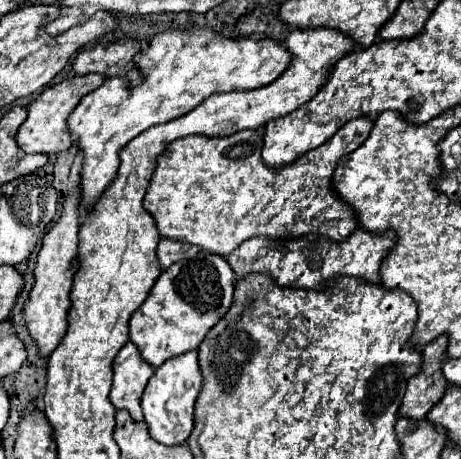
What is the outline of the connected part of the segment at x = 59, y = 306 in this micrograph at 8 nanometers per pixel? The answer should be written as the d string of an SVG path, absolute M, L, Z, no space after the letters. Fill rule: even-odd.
M75 189L65 197L63 203L63 213L59 221L49 229L49 233L43 237L41 251L37 253L37 265L35 265L35 285L29 293L29 299L23 309L23 317L27 323L27 329L31 337L39 345L39 353L43 357L49 357L53 349L59 345L67 331L67 311L71 307L71 285L73 285L73 275L79 269L79 255L77 255L77 245L79 245L79 209L81 209L81 191Z

